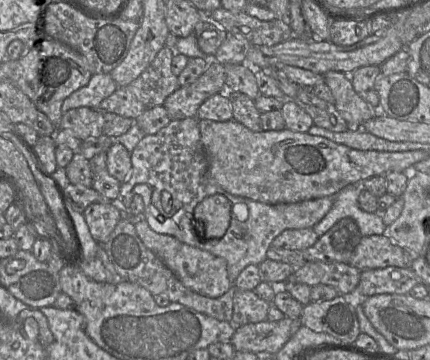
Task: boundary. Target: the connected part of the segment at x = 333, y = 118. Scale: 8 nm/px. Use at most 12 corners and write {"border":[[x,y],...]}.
{"border":[[300,88],[293,100],[315,126],[332,132],[349,129],[335,105]]}

